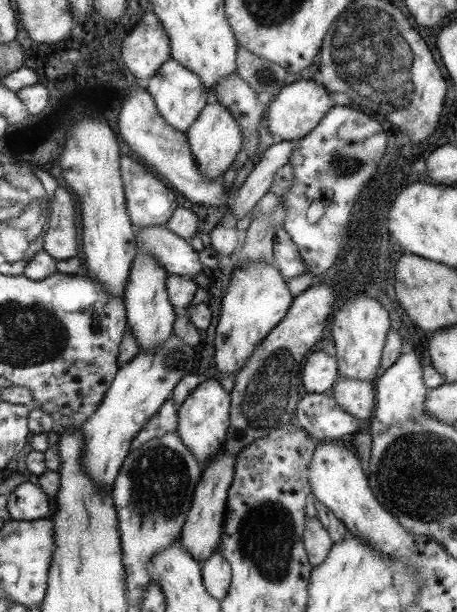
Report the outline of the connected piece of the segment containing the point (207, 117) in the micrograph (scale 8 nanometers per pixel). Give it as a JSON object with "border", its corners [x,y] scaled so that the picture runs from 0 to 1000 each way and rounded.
{"border":[[[457,165],[438,180],[429,196],[405,216],[405,224],[433,281],[455,294],[473,294],[473,291],[486,289],[495,276],[508,270],[516,250],[525,247],[532,227],[527,209],[503,186],[503,181],[470,165]]]}

